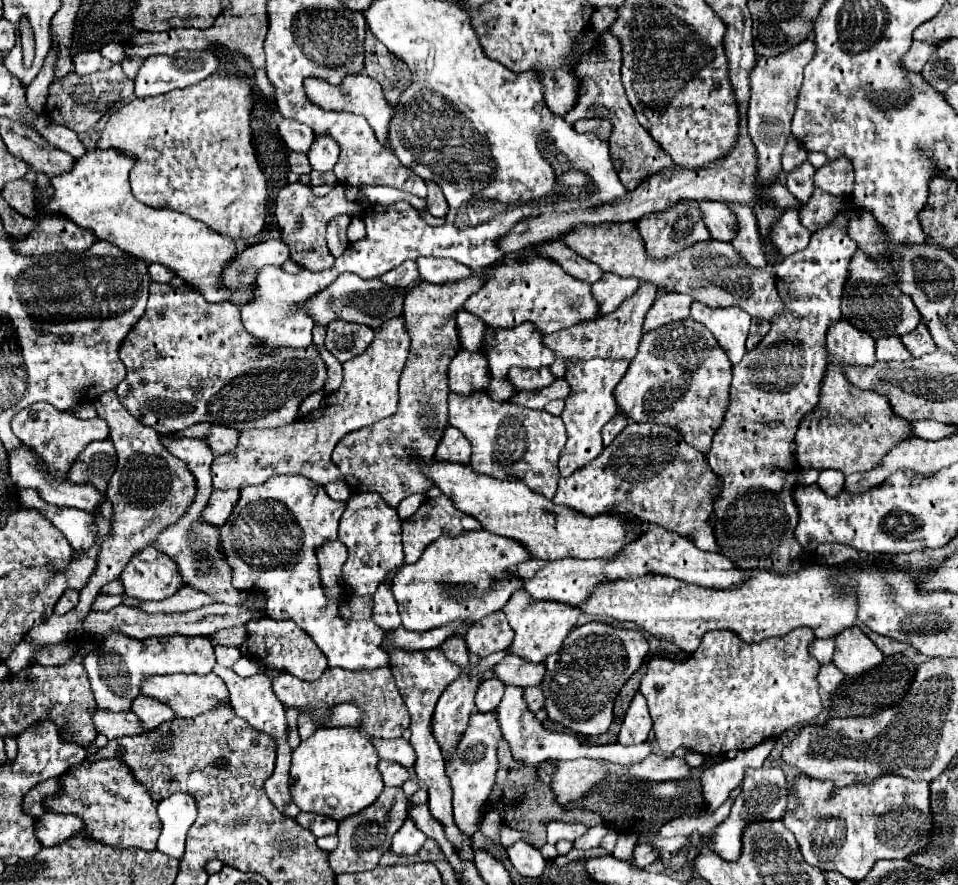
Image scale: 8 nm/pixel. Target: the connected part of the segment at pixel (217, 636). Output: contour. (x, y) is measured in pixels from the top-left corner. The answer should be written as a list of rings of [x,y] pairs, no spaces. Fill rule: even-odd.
[[[232,626],[232,628],[222,628],[218,632],[212,632],[206,636],[212,646],[240,646],[246,640],[246,630],[244,626]]]

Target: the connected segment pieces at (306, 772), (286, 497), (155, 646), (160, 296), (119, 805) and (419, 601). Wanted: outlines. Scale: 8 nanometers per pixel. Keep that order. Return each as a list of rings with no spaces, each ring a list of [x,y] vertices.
[[[352,726],[320,728],[308,740],[302,740],[292,752],[290,768],[292,798],[304,812],[324,814],[344,820],[374,804],[384,782],[378,772],[378,752],[368,736]]]
[[[274,476],[254,488],[242,488],[226,524],[220,526],[220,552],[230,560],[232,586],[242,592],[264,592],[268,598],[266,612],[272,620],[292,620],[308,632],[316,646],[324,652],[330,666],[344,670],[376,670],[388,666],[388,652],[382,648],[384,630],[374,622],[352,622],[340,616],[342,600],[330,600],[324,594],[316,548],[338,538],[338,522],[346,502],[332,500],[322,486],[306,480],[306,476]]]
[[[124,634],[108,636],[100,642],[96,654],[88,654],[84,658],[84,668],[90,676],[92,692],[96,698],[98,708],[108,712],[128,712],[132,706],[134,696],[140,694],[142,682],[150,676],[166,676],[166,674],[210,674],[212,666],[216,664],[214,650],[206,644],[206,638],[194,636],[194,644],[188,644],[192,638],[176,636],[176,638],[148,638],[148,640],[134,640]]]
[[[150,282],[148,308],[120,346],[120,358],[128,374],[118,384],[116,392],[128,412],[142,424],[166,434],[182,432],[198,422],[222,424],[238,432],[292,424],[302,398],[324,388],[326,366],[314,344],[304,350],[286,348],[286,352],[266,352],[254,336],[246,336],[238,312],[234,304],[210,304],[188,288],[170,288],[168,284]]]
[[[102,758],[96,762],[80,762],[64,772],[60,778],[60,790],[48,796],[44,808],[54,814],[74,814],[84,824],[84,834],[94,842],[110,848],[142,848],[156,850],[160,834],[160,820],[156,814],[158,800],[152,798],[150,790],[140,784],[126,762],[116,758]]]
[[[486,530],[468,532],[462,536],[442,536],[434,540],[414,564],[404,564],[392,582],[392,594],[398,604],[402,626],[406,630],[432,630],[450,620],[480,620],[496,610],[502,610],[512,592],[522,584],[506,580],[502,572],[510,564],[528,560],[528,552],[514,540],[494,536]]]

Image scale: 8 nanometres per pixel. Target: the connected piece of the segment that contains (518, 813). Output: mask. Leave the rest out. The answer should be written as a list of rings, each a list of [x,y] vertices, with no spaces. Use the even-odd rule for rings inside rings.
[[[502,740],[500,748],[498,748],[498,760],[500,760],[500,770],[498,770],[498,784],[502,784],[502,790],[510,792],[510,784],[516,784],[516,798],[510,798],[510,806],[512,806],[512,820],[504,824],[514,828],[514,830],[522,830],[528,832],[530,844],[534,844],[536,848],[540,848],[546,842],[546,824],[550,820],[560,820],[560,822],[568,822],[568,824],[586,824],[586,826],[598,826],[602,824],[602,816],[596,812],[586,812],[586,810],[564,810],[558,808],[558,804],[554,804],[554,796],[550,796],[550,772],[554,772],[554,762],[542,762],[538,766],[520,766],[516,760],[512,760],[512,752],[510,746],[506,744],[506,740]]]

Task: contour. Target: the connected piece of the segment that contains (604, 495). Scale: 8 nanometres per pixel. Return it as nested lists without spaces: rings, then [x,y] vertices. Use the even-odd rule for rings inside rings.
[[[628,424],[624,432],[620,432],[610,446],[604,448],[604,452],[598,456],[598,460],[592,460],[586,464],[586,468],[580,468],[568,478],[558,480],[558,490],[552,498],[554,504],[568,506],[584,516],[600,516],[600,514],[616,514],[616,516],[630,516],[638,520],[646,520],[648,524],[662,526],[666,530],[672,530],[680,536],[694,536],[694,540],[704,546],[698,546],[704,552],[720,552],[714,532],[708,524],[708,516],[712,512],[712,502],[716,498],[716,474],[708,468],[706,458],[702,452],[690,448],[686,442],[680,440],[678,432],[666,426],[650,424],[650,434],[638,434],[636,424]]]

